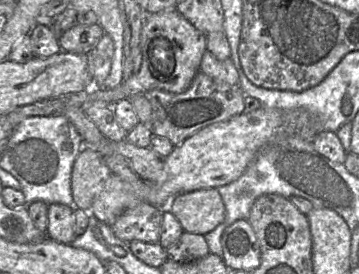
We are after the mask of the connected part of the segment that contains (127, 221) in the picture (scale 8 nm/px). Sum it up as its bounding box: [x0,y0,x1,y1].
[110,202,163,243]

